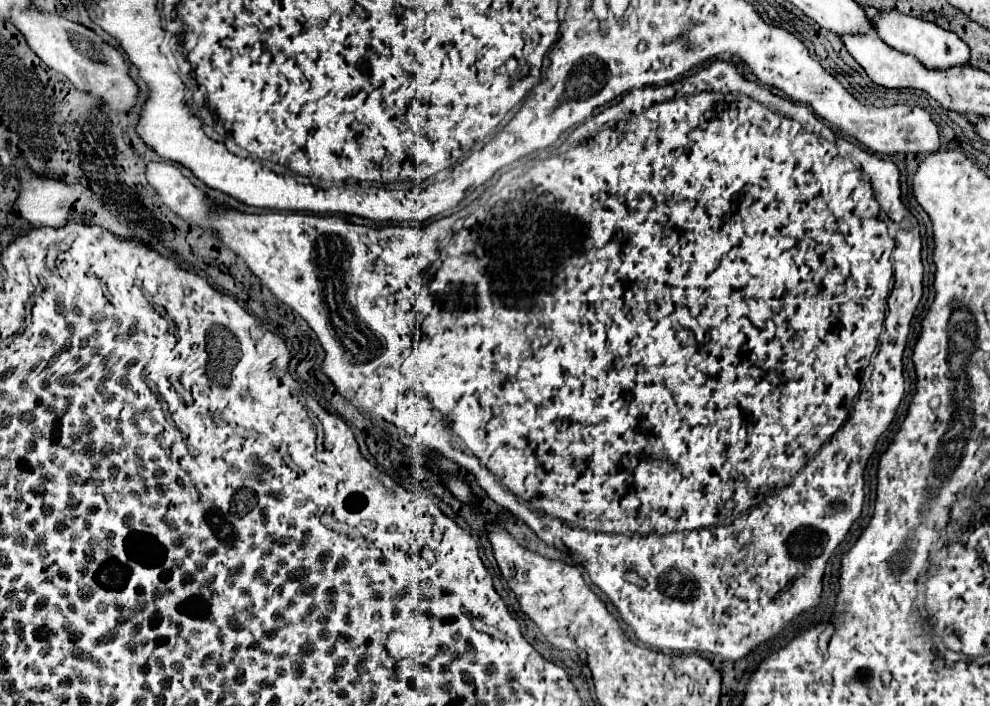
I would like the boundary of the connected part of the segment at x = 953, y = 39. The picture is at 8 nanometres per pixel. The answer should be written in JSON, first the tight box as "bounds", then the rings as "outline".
{"bounds":[869,11,969,69],"outline":[[[879,11],[877,17],[869,17],[869,19],[871,19],[871,25],[875,27],[877,35],[889,47],[893,47],[901,53],[915,55],[929,69],[949,69],[955,65],[967,65],[969,47],[953,31],[945,31],[931,21],[925,21],[919,17],[907,17],[897,11]]]}

